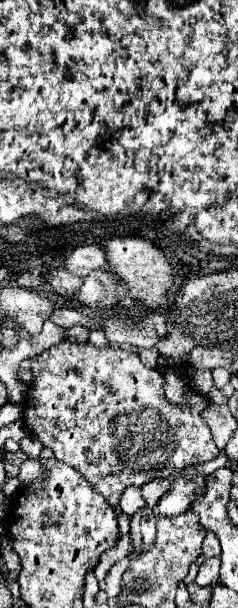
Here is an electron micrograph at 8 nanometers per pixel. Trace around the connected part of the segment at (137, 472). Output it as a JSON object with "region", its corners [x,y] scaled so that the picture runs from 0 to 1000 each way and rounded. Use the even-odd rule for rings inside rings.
{"region":[[[286,558],[252,561],[244,567],[218,567],[210,574],[176,577],[168,584],[151,584],[134,590],[134,613],[143,613],[143,627],[134,633],[118,637],[118,646],[109,646],[109,660],[101,663],[134,663],[118,673],[118,689],[109,689],[109,669],[101,669],[101,696],[109,702],[134,709],[134,715],[151,722],[168,722],[193,735],[210,735],[227,742],[227,752],[244,758],[269,758],[277,765],[303,765],[319,775],[345,778],[345,785],[387,798],[387,804],[403,811],[420,811],[471,834],[496,831],[504,824],[504,814],[521,811],[529,801],[546,798],[571,798],[571,801],[597,801],[622,788],[655,788],[655,785],[706,785],[706,778],[723,778],[731,771],[773,771],[773,768],[798,768],[798,765],[832,765],[832,762],[857,762],[857,758],[882,758],[899,755],[924,742],[916,735],[899,732],[891,725],[891,715],[882,715],[882,706],[874,699],[840,689],[840,673],[849,666],[866,666],[866,656],[849,650],[815,650],[798,653],[798,673],[748,673],[739,666],[723,666],[697,653],[689,653],[689,643],[681,643],[681,613],[664,607],[639,607],[639,604],[613,604],[580,581],[563,577],[529,577],[529,574],[471,574],[471,571],[395,571],[378,564],[303,564]]]}

